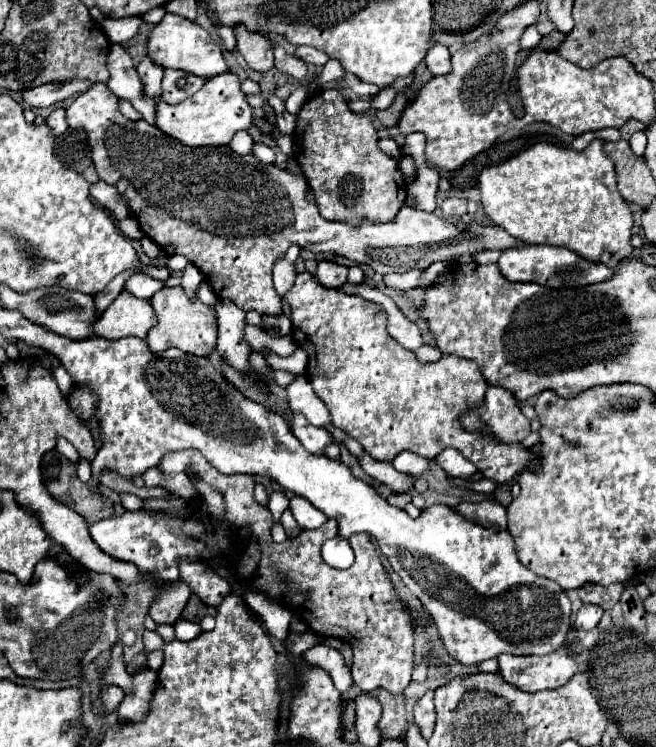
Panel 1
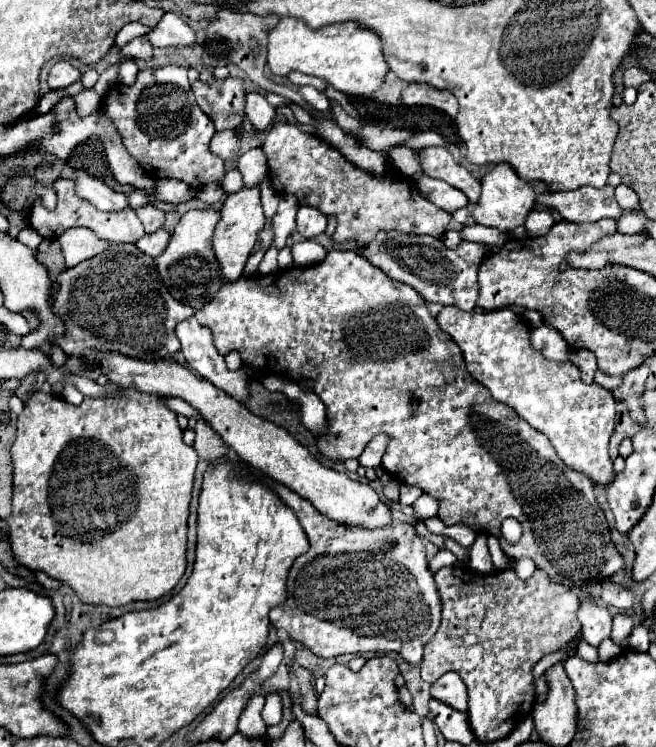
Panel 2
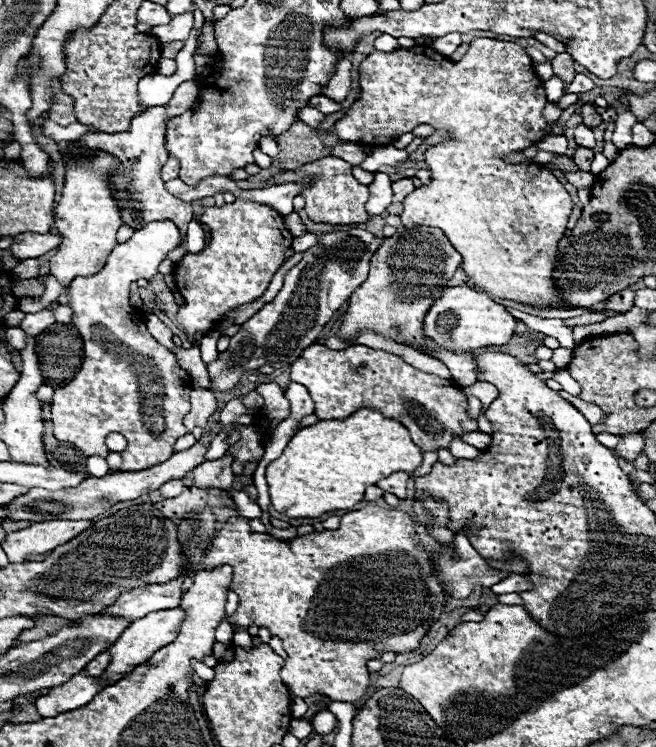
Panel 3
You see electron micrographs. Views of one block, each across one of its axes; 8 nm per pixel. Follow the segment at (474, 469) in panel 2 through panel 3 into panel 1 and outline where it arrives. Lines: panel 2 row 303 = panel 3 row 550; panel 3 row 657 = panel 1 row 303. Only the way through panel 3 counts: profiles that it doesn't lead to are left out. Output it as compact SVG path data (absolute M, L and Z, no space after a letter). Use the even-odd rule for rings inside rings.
M310 272L296 274L296 282L292 290L286 292L284 300L290 304L292 312L294 342L308 354L308 380L316 396L326 404L332 424L356 438L372 458L390 462L398 452L410 450L432 460L440 450L450 446L462 452L462 456L470 460L484 478L498 484L506 484L518 472L538 466L538 454L524 448L520 442L504 444L486 430L468 432L462 426L460 418L484 404L484 394L488 388L474 360L446 354L438 362L420 362L412 350L406 350L388 334L388 316L372 316L372 302L360 302L358 296L324 288Z

